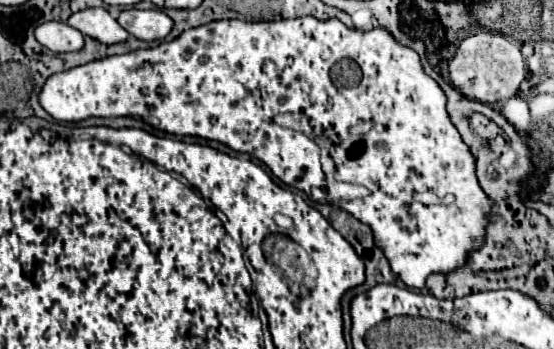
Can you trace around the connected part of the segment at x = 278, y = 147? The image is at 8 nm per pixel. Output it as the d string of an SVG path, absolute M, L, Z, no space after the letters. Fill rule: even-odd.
M315 17L257 23L237 19L211 21L183 31L181 37L171 43L105 57L57 73L47 79L45 89L39 93L39 101L57 121L77 123L89 117L135 117L165 133L193 135L225 143L233 151L249 153L263 161L285 185L311 195L313 187L325 189L319 147L307 135L273 121L273 117L281 113L305 111L311 119L313 131L335 141L335 181L355 183L369 189L369 195L363 199L351 199L349 203L343 203L343 207L349 215L371 227L375 245L385 253L393 273L397 273L407 287L423 289L431 273L447 275L463 267L469 253L479 251L485 243L493 201L479 187L475 155L461 139L447 113L447 97L443 89L423 71L419 53L401 45L385 27L359 31L349 29L339 19L319 21ZM357 69L361 69L361 79L353 87ZM369 119L383 123L387 131L377 133L371 129L357 137L349 133L351 127ZM415 193L435 193L439 199L453 195L455 201L453 205L425 205L415 199Z

